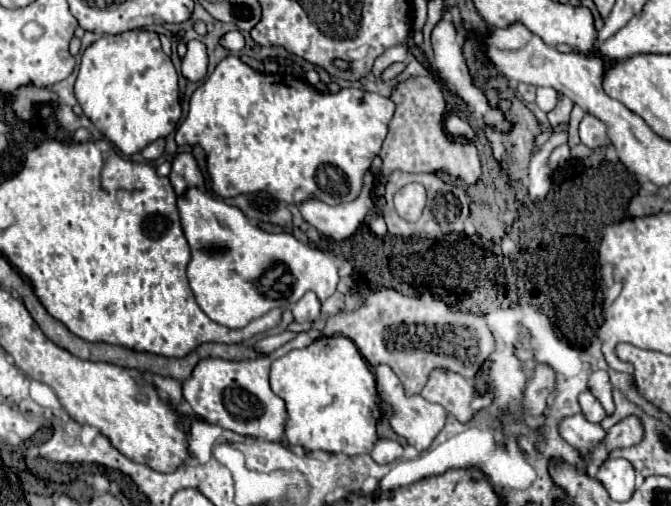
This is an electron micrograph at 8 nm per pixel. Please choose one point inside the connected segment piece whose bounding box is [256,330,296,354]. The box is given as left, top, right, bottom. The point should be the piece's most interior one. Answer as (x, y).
(272, 343)

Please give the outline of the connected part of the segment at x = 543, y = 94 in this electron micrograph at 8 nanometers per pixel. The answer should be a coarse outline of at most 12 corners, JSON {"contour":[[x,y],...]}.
{"contour":[[538,88],[536,104],[550,112],[556,106],[554,88]]}

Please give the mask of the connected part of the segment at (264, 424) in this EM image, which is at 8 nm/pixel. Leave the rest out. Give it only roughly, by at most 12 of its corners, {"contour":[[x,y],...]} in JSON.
{"contour":[[270,358],[198,362],[192,412],[240,436],[282,442],[286,404]]}

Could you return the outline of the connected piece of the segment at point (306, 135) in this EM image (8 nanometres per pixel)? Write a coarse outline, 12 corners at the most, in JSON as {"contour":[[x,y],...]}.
{"contour":[[224,58],[178,144],[212,192],[360,196],[394,116]]}

